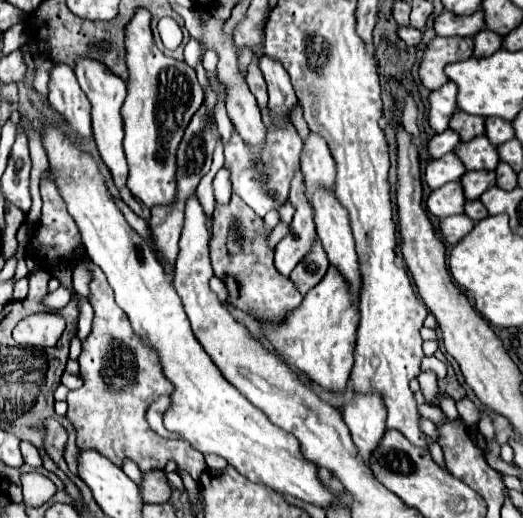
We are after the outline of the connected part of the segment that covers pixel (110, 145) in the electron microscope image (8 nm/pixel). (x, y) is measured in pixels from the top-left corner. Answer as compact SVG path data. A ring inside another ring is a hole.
M80 58L80 62L76 62L74 72L78 76L78 82L82 86L82 90L86 92L90 106L92 106L92 132L94 132L94 140L98 144L100 156L104 160L104 164L110 168L114 184L120 190L122 200L128 204L128 208L138 214L140 218L148 220L150 218L150 208L146 208L142 202L138 202L132 192L126 188L126 178L128 178L128 166L126 166L126 158L124 158L124 150L122 150L122 140L124 140L124 126L122 126L122 116L120 116L120 108L122 102L126 98L126 82L122 78L116 78L116 74L112 74L108 70L108 66L104 66L102 62L92 62L92 58Z

